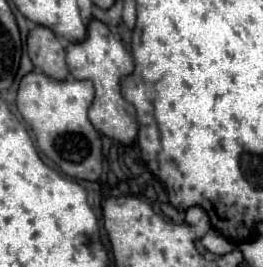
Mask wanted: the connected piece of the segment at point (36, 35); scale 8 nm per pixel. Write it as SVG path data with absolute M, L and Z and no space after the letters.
M37 26L29 30L27 52L35 68L45 72L47 76L55 80L65 80L69 76L69 70L65 64L65 46L49 28Z

